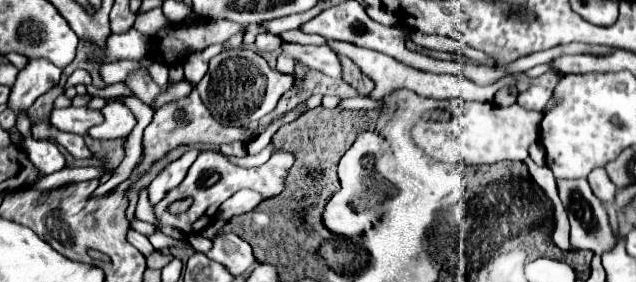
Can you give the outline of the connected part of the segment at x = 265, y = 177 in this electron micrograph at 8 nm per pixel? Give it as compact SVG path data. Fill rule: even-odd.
M205 151L205 153L199 153L197 161L191 165L185 181L167 193L167 197L155 205L155 215L159 217L161 225L169 225L169 227L175 227L179 231L187 231L185 235L191 235L191 233L199 233L201 229L205 229L213 219L215 219L215 213L219 209L219 205L223 201L227 201L233 193L237 193L239 189L253 189L253 191L259 191L265 199L269 197L275 197L279 195L279 191L283 191L283 177L287 175L287 171L291 169L291 163L293 163L293 155L287 153L287 151L273 151L271 159L257 167L257 169L245 169L245 167L239 167L235 163L231 163L225 155L221 153L215 153L215 151ZM179 199L191 199L191 207L183 213L169 213L169 205L179 201Z

